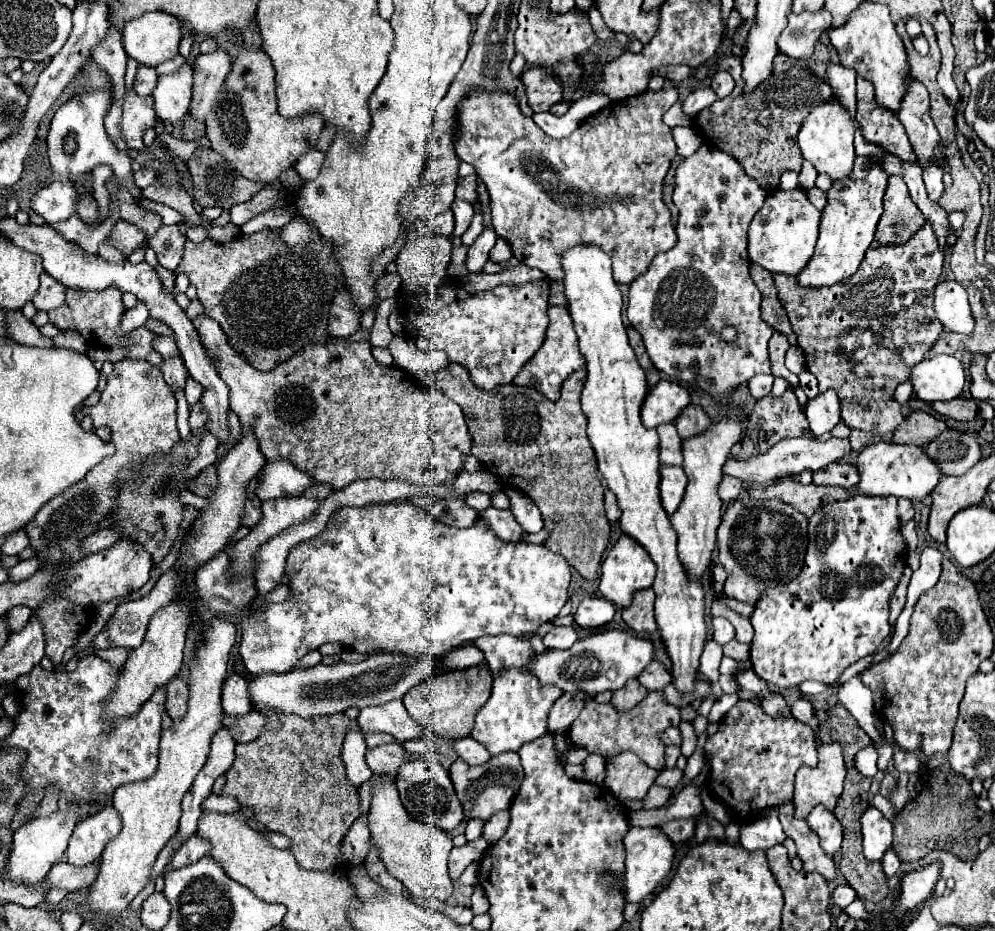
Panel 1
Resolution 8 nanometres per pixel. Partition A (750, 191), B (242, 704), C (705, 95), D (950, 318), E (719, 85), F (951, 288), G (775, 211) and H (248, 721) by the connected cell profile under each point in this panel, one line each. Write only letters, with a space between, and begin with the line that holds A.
A
B
C
D F
E
G
H

